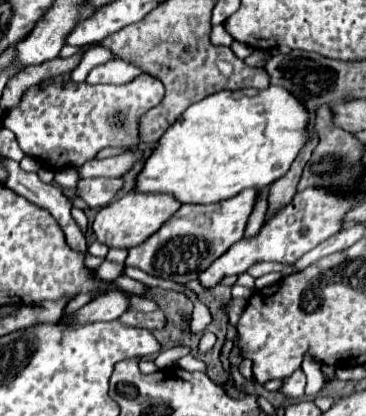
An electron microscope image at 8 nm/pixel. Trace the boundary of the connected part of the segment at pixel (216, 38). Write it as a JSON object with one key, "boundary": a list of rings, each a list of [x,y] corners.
{"boundary":[[[223,24],[212,27],[210,41],[215,46],[230,46],[234,39],[226,32]]]}

